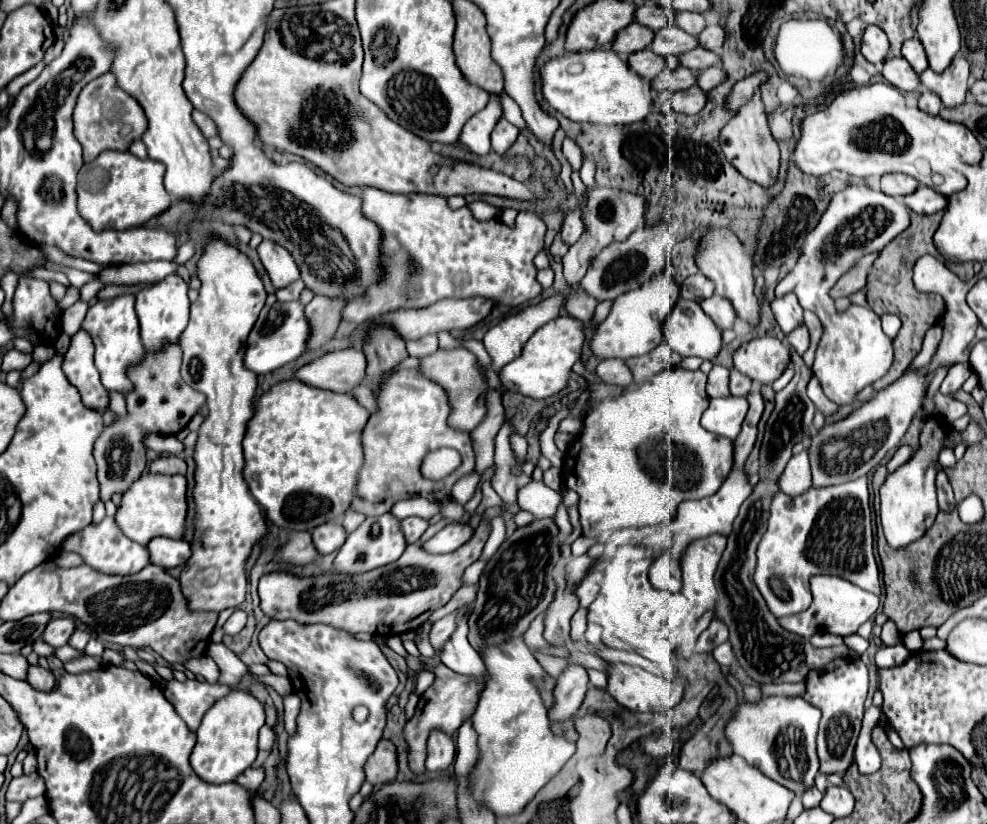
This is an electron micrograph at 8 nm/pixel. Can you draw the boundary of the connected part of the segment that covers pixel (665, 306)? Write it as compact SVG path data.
M667 268L663 274L655 276L647 284L643 284L639 290L615 298L611 314L603 320L603 324L597 328L591 340L593 354L601 358L633 358L649 354L653 348L657 348L657 344L663 342L661 328L665 318L677 304L677 300L679 300L679 286L673 280L671 268Z

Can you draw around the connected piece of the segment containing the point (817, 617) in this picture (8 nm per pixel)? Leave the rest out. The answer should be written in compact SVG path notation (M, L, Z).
M813 576L811 592L813 592L813 602L805 612L779 618L779 624L785 630L789 630L797 636L803 636L805 640L809 640L815 634L821 634L821 632L831 632L837 636L855 634L857 628L863 622L867 622L879 608L879 598L875 594L865 592L859 586L855 586L843 578L837 578L837 576Z

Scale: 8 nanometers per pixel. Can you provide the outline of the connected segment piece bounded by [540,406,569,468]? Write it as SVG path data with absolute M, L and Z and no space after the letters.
M567 406L565 410L557 412L557 414L555 414L555 416L549 420L549 426L547 426L546 430L544 430L540 436L542 456L545 456L545 458L551 462L552 467L563 467L565 453L558 450L554 442L554 436L557 432L559 422L561 422L563 418L567 418L567 416L569 416L569 406Z

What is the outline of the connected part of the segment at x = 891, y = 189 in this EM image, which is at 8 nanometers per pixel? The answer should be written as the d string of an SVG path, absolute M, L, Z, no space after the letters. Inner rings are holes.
M885 174L881 178L881 190L893 198L913 194L917 188L919 188L919 182L905 174Z

